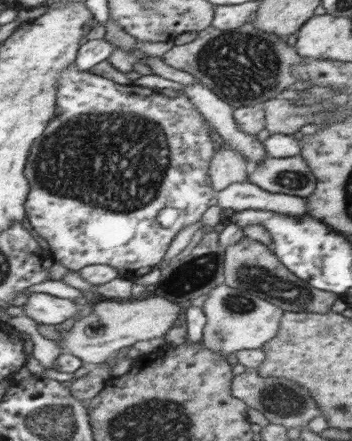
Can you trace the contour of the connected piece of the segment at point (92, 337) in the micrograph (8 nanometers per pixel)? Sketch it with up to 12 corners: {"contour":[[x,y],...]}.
{"contour":[[165,298],[107,300],[55,340],[100,364],[165,336],[184,309]]}

